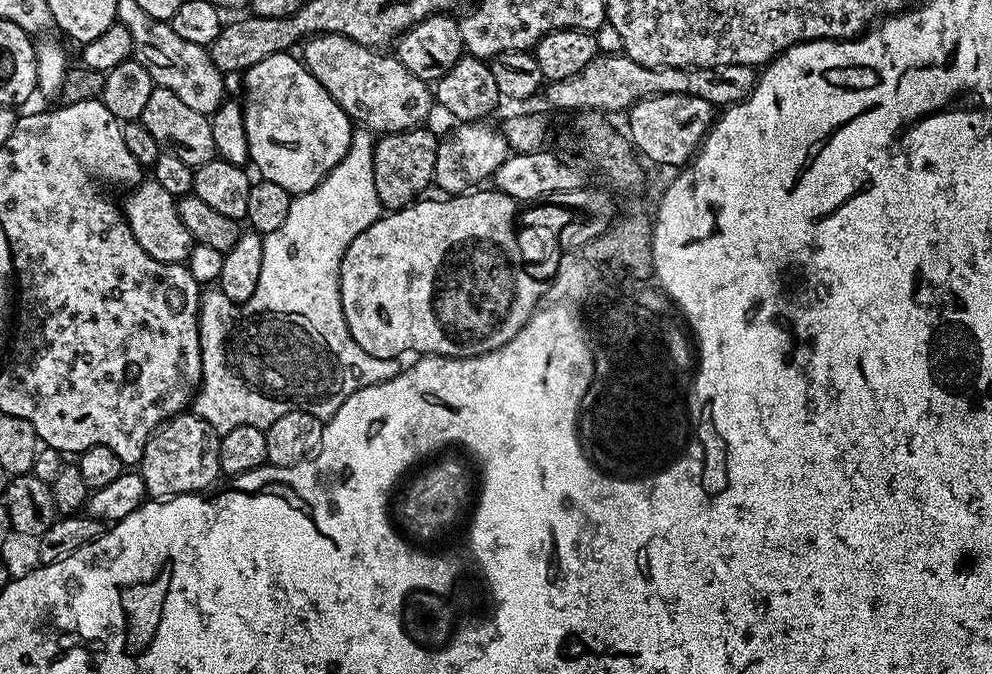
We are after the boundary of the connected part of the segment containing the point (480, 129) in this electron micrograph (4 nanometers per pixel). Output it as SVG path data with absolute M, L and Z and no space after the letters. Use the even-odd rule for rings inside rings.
M460 122L455 125L452 136L443 137L442 142L436 146L436 174L434 177L435 187L441 188L444 194L467 194L473 190L479 189L480 184L485 180L491 181L492 175L498 170L498 166L510 154L510 149L503 131L499 127L491 128L488 122Z

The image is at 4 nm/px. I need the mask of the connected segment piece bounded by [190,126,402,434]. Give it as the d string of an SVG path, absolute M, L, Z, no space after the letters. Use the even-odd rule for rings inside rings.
M363 126L357 127L352 133L346 154L338 162L338 166L334 166L334 170L330 170L326 174L322 183L316 188L310 189L309 192L301 192L292 196L289 214L286 215L282 226L264 236L262 274L258 274L258 286L255 287L254 294L250 298L241 304L236 304L219 290L208 290L203 293L200 301L200 349L202 350L204 378L190 408L195 415L201 416L217 434L223 434L234 430L236 426L246 426L247 424L266 430L278 418L282 418L282 414L290 414L295 411L309 412L317 416L319 420L327 421L328 417L334 415L338 410L338 406L342 406L342 402L346 402L346 398L350 398L350 394L354 394L360 388L386 382L401 372L402 364L399 359L374 358L374 354L366 354L366 350L362 350L362 346L358 346L358 342L354 342L354 338L346 326L346 318L342 314L342 298L340 297L340 267L350 242L354 242L354 238L358 238L358 234L362 234L362 230L369 228L382 215L378 190L374 190L374 146L376 142L377 137L369 129Z

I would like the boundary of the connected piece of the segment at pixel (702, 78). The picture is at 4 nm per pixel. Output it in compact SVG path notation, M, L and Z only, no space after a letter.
M598 54L578 74L565 80L551 81L543 89L542 96L548 99L548 104L552 108L580 108L579 110L591 110L601 114L609 114L608 112L624 114L638 101L645 100L648 96L662 94L690 94L706 98L706 102L710 102L713 106L727 106L737 104L739 100L747 100L748 95L754 90L757 79L757 69L751 64L732 64L726 71L715 68L647 68L623 54Z

